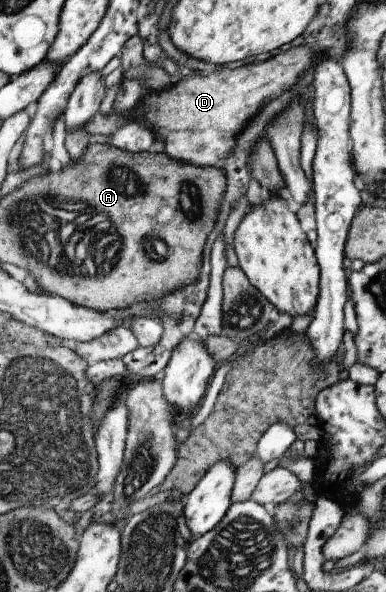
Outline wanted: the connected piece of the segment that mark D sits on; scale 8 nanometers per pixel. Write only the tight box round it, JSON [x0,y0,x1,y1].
[84,45,314,167]

